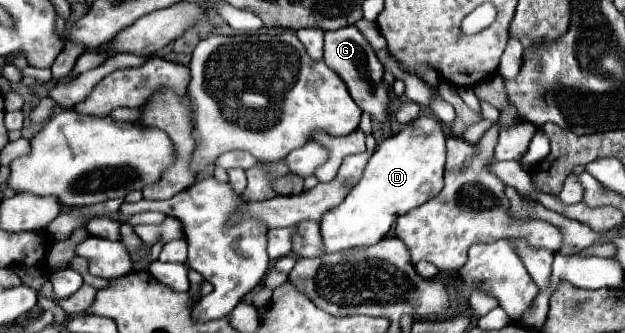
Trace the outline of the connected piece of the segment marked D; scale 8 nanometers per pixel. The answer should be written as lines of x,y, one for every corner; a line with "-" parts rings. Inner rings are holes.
419,116
401,132
385,138
369,158
361,182
345,200
321,218
323,252
341,252
357,246
373,246
387,236
393,222
409,210
421,206
443,188
445,136
441,122
431,116

